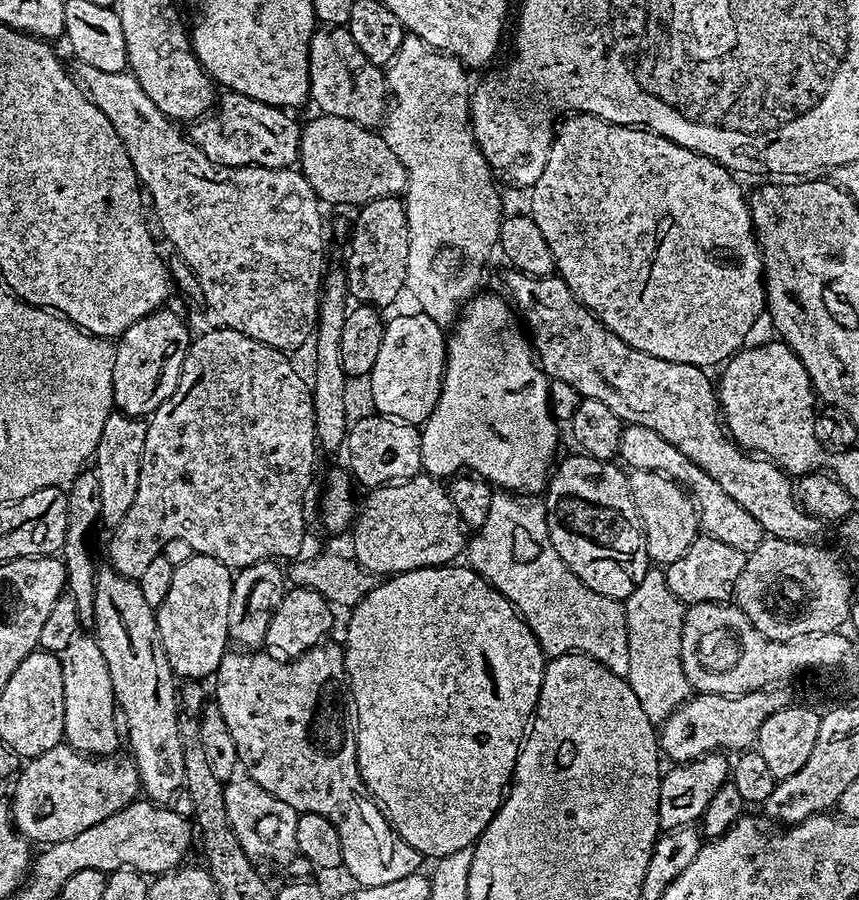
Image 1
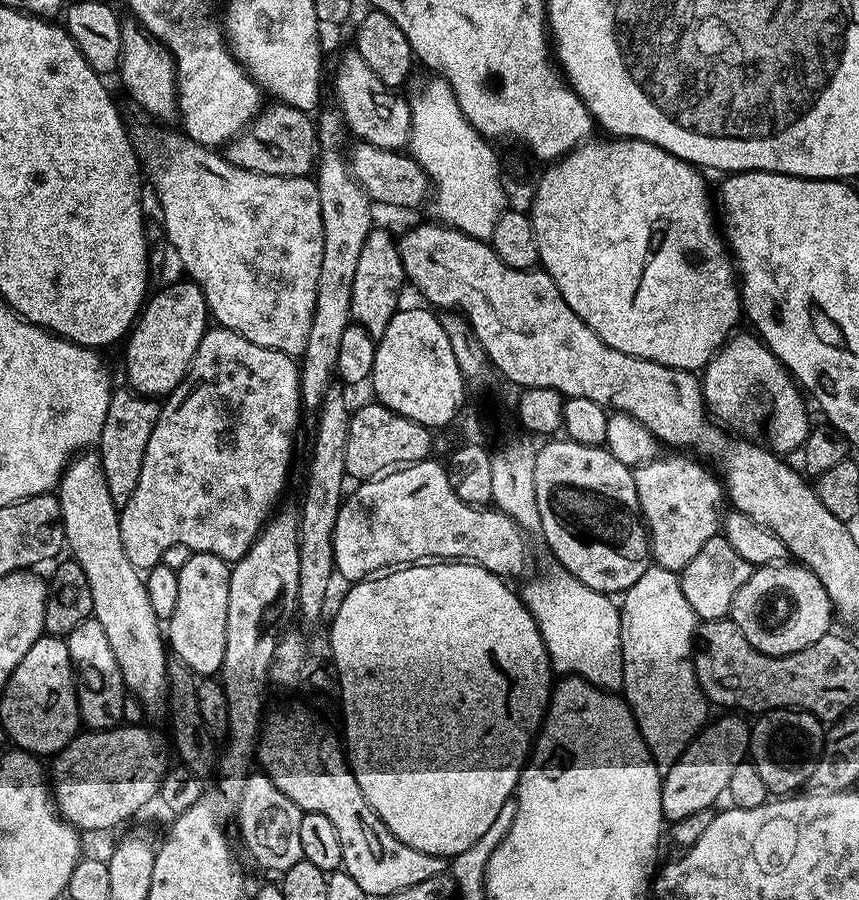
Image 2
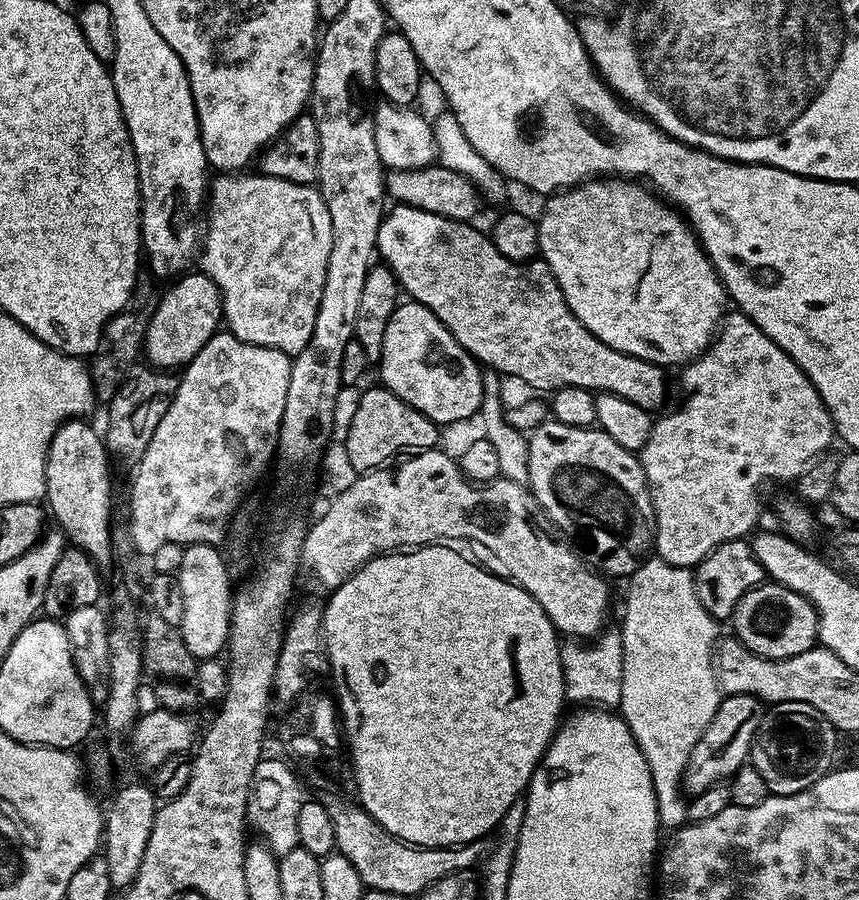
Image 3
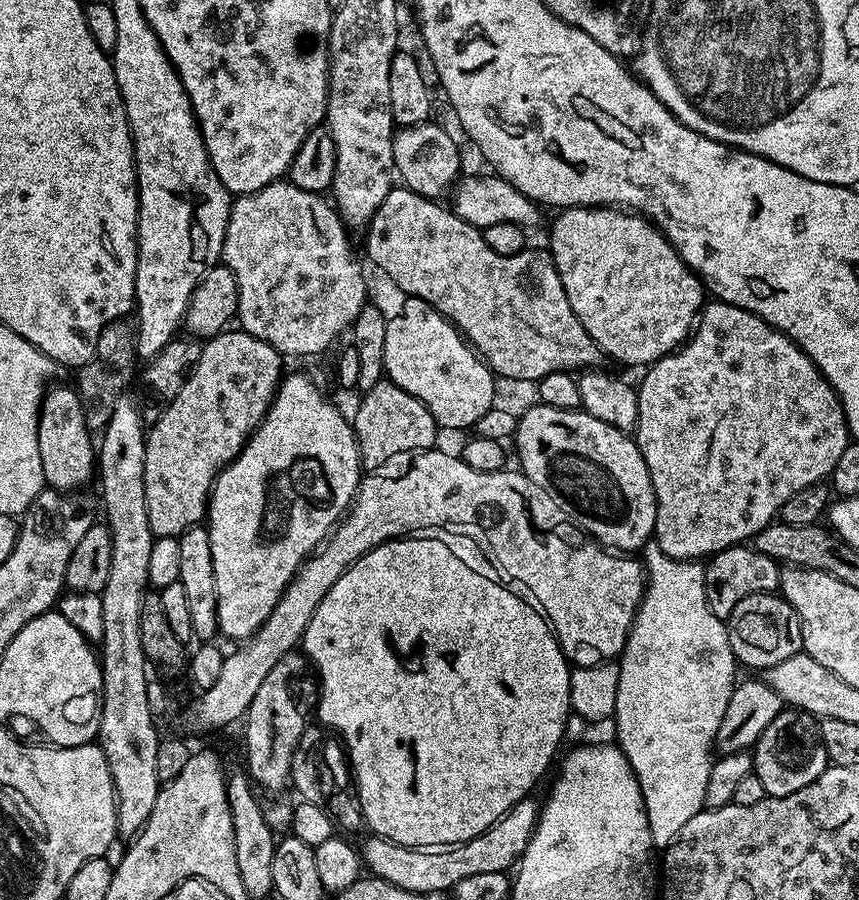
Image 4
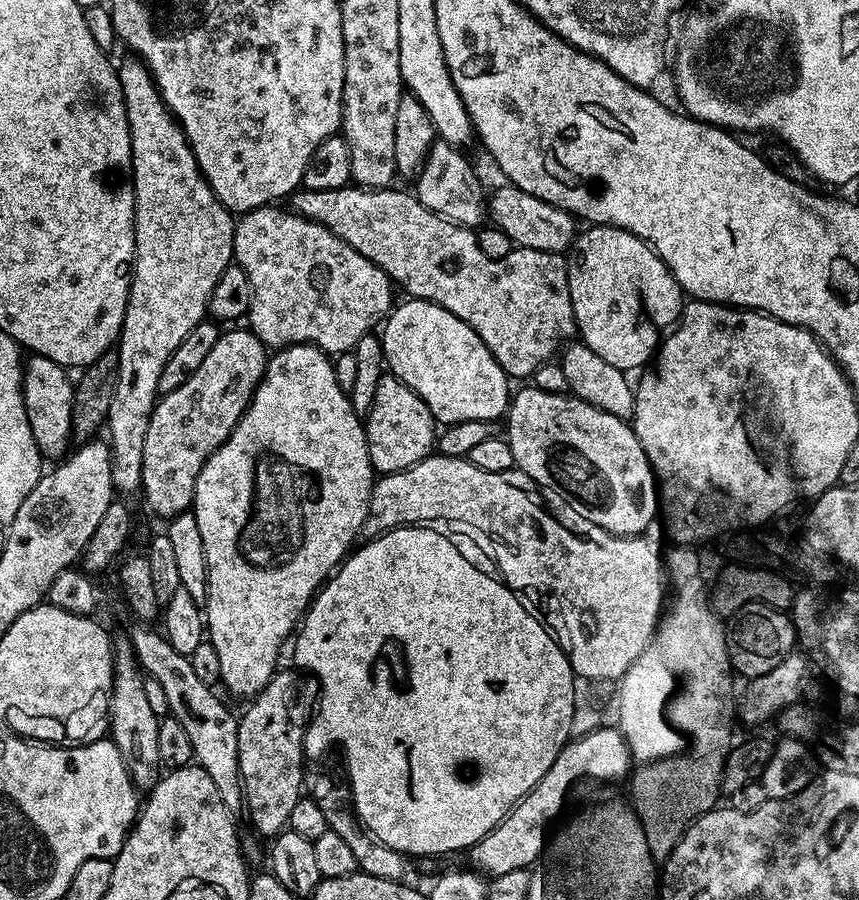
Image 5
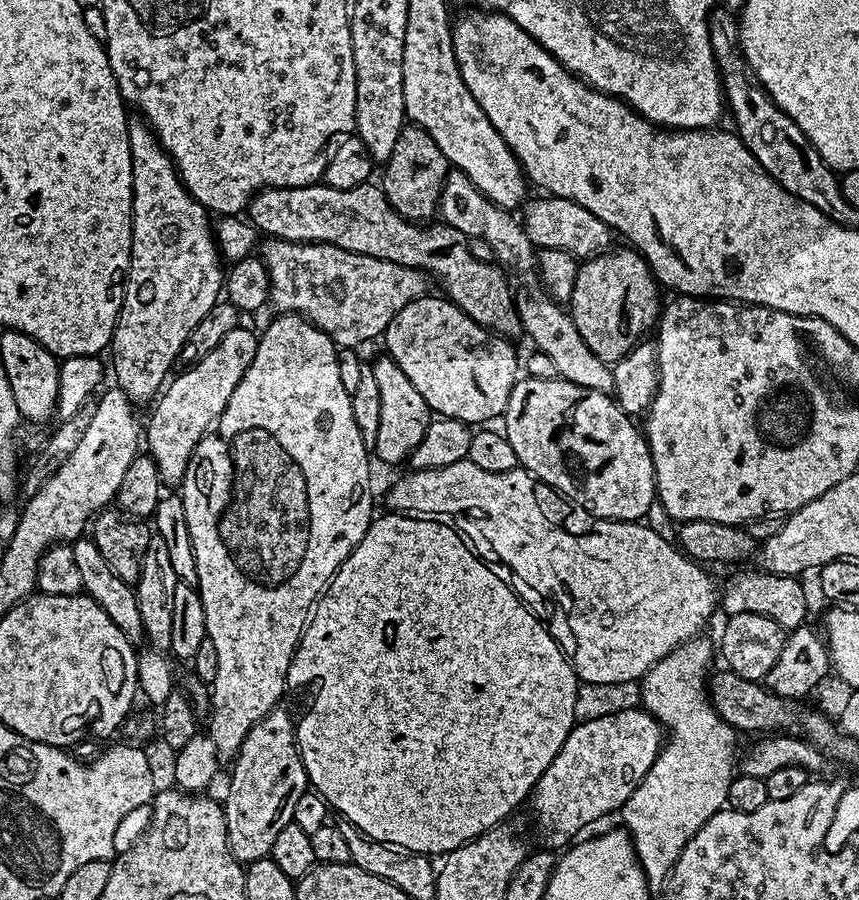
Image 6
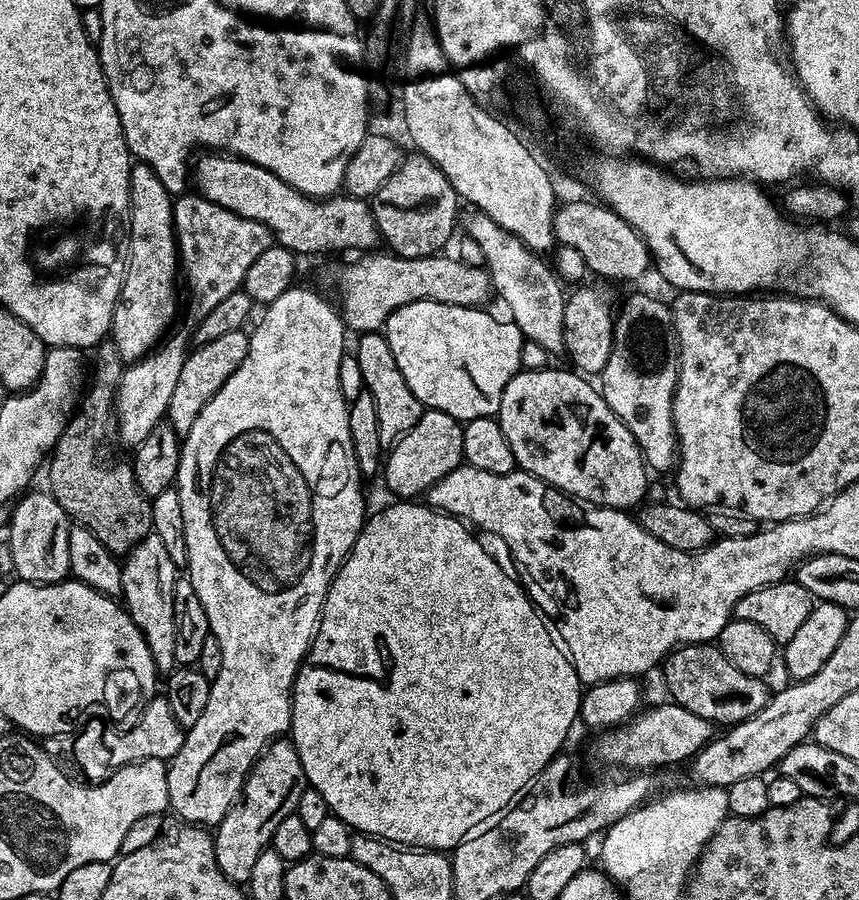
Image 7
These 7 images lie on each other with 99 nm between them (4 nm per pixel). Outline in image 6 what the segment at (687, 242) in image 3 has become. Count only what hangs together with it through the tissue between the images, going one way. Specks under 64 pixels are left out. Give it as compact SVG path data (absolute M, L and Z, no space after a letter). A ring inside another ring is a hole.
M623 247L617 252L605 250L580 264L570 301L572 321L582 334L582 342L609 366L645 339L644 331L659 321L662 311L661 289L651 268L639 252Z

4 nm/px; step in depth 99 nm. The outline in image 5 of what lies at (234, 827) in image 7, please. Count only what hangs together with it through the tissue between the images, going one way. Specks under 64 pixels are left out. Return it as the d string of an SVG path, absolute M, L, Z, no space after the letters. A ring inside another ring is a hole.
M289 666L285 670L277 670L275 674L270 678L270 682L265 688L257 694L257 696L251 697L248 709L245 710L244 716L239 717L238 720L238 766L240 767L240 785L244 791L244 812L248 820L252 823L252 828L256 832L261 832L262 835L268 836L268 838L275 838L279 836L286 828L288 819L290 818L290 810L294 810L294 802L298 802L302 799L302 789L306 784L306 772L304 776L304 763L306 763L306 757L304 754L304 735L308 729L308 722L314 715L314 709L317 707L320 698L320 682L315 676L303 671L297 670L295 667Z

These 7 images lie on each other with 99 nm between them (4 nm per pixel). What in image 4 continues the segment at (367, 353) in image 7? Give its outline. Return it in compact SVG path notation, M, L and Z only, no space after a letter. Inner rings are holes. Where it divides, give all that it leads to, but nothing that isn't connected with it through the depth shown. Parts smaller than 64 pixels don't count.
M387 378L380 380L361 396L364 397L356 408L354 427L356 441L360 447L360 459L365 465L384 464L387 460L402 455L403 452L419 454L435 445L432 443L436 440L438 426L430 410L426 410L426 406L422 406L418 398L406 394L406 390L402 390L391 380Z

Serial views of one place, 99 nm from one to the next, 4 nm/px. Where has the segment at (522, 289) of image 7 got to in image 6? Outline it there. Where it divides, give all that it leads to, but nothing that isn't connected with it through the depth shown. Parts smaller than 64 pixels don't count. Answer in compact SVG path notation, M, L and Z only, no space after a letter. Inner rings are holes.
M455 170L449 171L442 186L438 216L443 223L449 224L469 240L482 238L482 242L489 243L496 260L509 273L517 272L518 275L524 276L527 272L537 271L538 249L530 242L523 223L517 217L515 220L512 217L515 215L509 209L499 208L497 204L490 202L490 198L486 198L486 194L482 194L482 190L478 190L478 186L474 186L474 182L466 178L466 174ZM543 287L528 288L525 292L517 291L514 296L516 313L520 317L523 335L532 339L531 347L535 351L548 355L554 362L557 377L574 382L574 386L586 386L586 390L598 390L611 393L614 389L612 368L603 364L596 355L582 342L578 326L574 326L571 311L562 309L561 301L552 299Z

